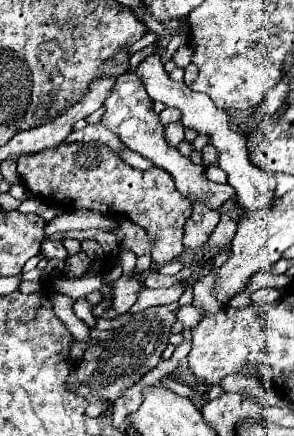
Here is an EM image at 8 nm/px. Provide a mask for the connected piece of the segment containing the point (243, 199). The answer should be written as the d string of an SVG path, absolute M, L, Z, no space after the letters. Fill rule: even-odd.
M157 51L151 57L147 57L143 63L139 63L133 69L133 73L141 79L147 95L153 101L161 101L161 103L165 103L165 107L175 107L181 111L179 123L185 129L195 129L199 135L209 137L209 145L213 145L219 153L219 167L227 173L227 183L237 191L237 201L245 209L265 209L267 205L271 205L271 201L275 199L275 179L271 173L257 169L249 161L249 153L245 147L247 139L245 139L245 135L241 135L229 127L229 115L223 109L215 107L215 103L205 93L197 93L197 91L189 89L185 83L171 81L163 69L161 59L157 57Z

